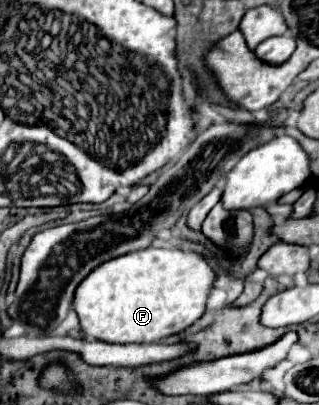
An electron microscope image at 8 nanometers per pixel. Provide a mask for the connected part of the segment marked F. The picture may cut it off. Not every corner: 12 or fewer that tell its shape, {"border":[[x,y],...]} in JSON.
{"border":[[147,248],[77,288],[85,336],[157,342],[207,310],[205,256]]}

